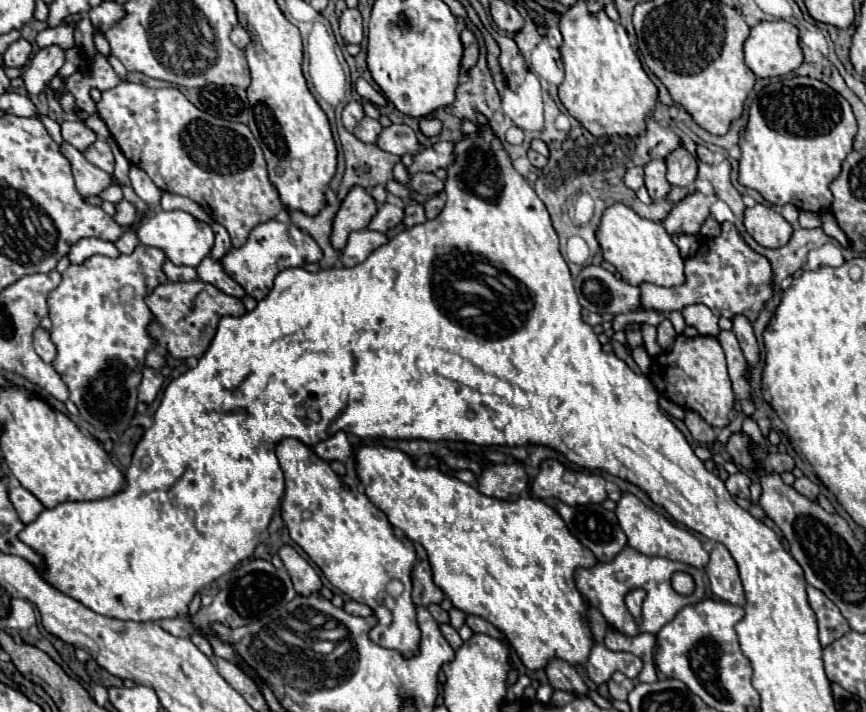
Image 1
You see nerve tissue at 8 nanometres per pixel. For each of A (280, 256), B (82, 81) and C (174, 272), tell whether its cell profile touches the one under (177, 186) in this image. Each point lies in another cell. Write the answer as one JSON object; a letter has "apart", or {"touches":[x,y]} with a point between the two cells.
{"A":{"touches":[251,229]},"B":{"touches":[112,87]},"C":"apart"}

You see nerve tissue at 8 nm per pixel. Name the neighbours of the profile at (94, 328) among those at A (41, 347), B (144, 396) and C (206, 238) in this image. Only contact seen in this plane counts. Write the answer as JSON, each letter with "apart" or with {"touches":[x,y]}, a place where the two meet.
{"A":{"touches":[54,344]},"B":{"touches":[138,384]},"C":{"touches":[154,247]}}

